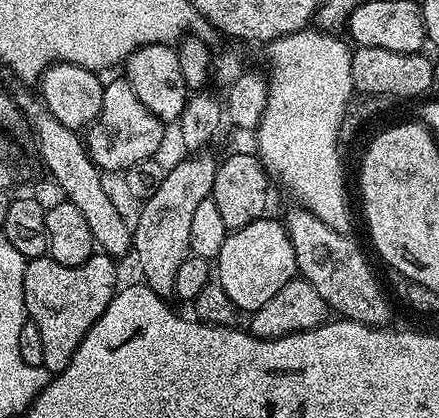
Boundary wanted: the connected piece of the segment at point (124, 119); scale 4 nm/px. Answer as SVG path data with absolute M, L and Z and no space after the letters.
M119 76L105 85L102 96L102 112L99 119L87 127L86 145L92 163L99 166L101 171L116 170L123 172L130 164L139 164L147 158L155 158L161 152L160 145L164 142L165 123L161 122L142 100L130 88L127 77Z

